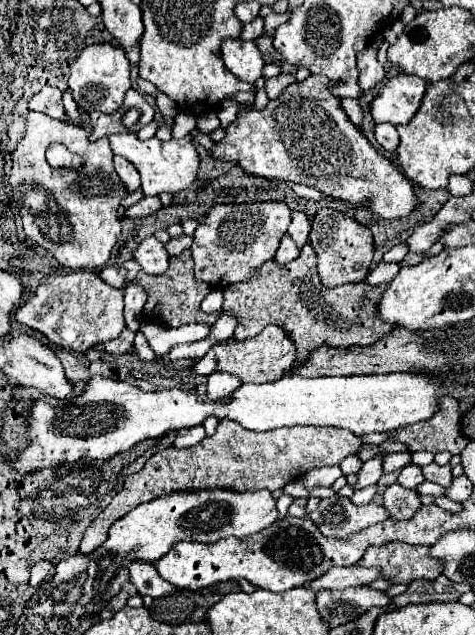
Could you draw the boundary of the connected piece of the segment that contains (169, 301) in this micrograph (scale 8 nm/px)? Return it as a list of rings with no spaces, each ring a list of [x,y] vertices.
[[[189,248],[183,254],[179,254],[175,258],[169,258],[169,268],[167,268],[165,274],[151,276],[151,274],[141,270],[133,282],[143,286],[143,290],[147,292],[147,302],[143,306],[143,318],[147,322],[165,322],[165,326],[177,328],[177,326],[185,326],[185,324],[193,324],[193,322],[215,324],[215,320],[223,314],[223,310],[221,312],[213,312],[213,314],[207,314],[207,312],[201,310],[203,298],[213,288],[207,282],[199,282],[193,276],[193,258],[191,258],[191,250]]]

